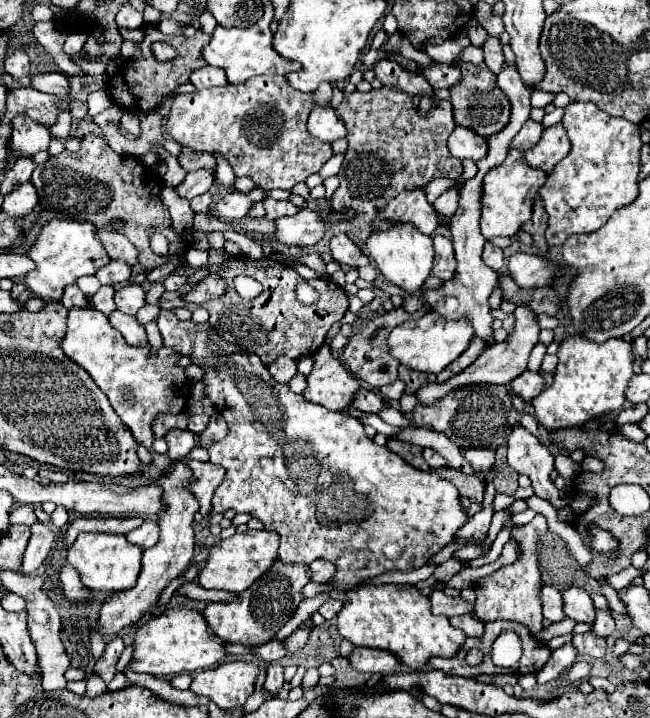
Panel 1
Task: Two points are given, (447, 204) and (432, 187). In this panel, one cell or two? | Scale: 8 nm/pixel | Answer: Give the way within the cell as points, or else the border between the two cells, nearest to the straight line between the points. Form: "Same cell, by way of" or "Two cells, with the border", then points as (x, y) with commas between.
Two cells, with the border (433, 205), (433, 202), (435, 202), (437, 198), (440, 198), (441, 194), (444, 194), (445, 192), (447, 192), (447, 190), (457, 188)

